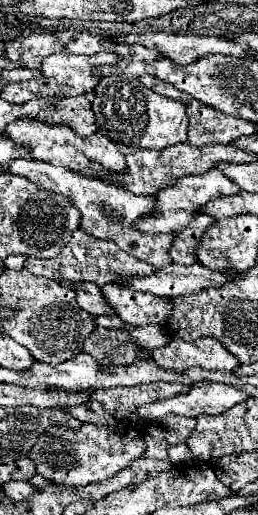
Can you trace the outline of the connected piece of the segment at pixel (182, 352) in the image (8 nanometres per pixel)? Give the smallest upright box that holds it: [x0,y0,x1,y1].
[153,337,239,371]

